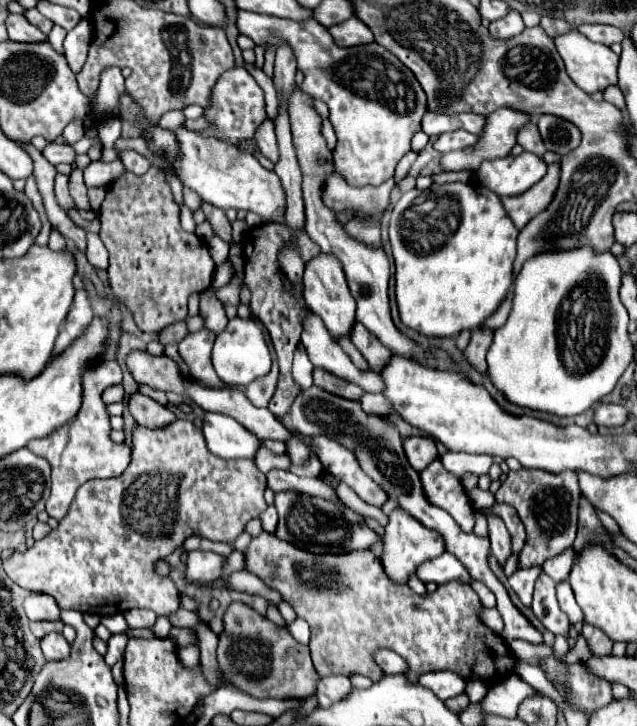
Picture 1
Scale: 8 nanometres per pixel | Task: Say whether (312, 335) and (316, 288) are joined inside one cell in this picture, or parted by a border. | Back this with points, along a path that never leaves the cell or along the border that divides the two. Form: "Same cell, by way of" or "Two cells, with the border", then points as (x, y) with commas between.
Two cells, with the border (305, 310), (314, 312), (317, 316), (319, 316), (319, 318), (323, 320), (323, 322), (325, 323), (328, 333), (331, 333), (332, 339), (336, 340)

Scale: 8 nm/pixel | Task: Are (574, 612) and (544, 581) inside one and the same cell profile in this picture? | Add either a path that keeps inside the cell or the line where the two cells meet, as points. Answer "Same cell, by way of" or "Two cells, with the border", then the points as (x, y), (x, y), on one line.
Two cells, with the border (557, 583), (556, 599), (558, 600), (561, 610), (563, 610), (563, 612), (567, 614), (571, 623)

